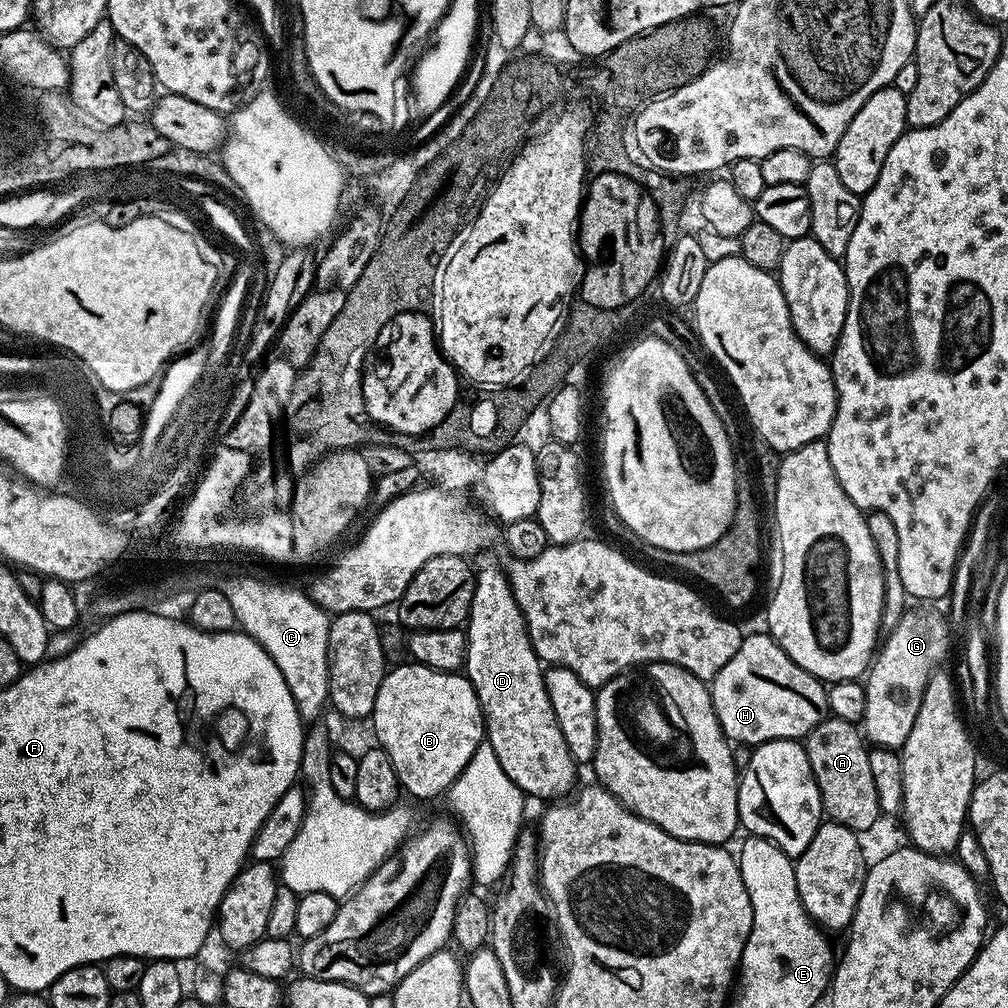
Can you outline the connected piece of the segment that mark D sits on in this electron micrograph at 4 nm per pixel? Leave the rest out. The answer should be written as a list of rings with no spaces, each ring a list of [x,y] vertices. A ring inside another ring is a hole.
[[[481,567],[477,571],[476,589],[466,621],[466,635],[468,649],[463,671],[476,691],[476,697],[484,713],[486,741],[494,748],[494,754],[497,755],[502,770],[520,787],[525,797],[567,797],[577,787],[578,765],[566,746],[566,738],[562,738],[562,730],[558,730],[558,718],[554,718],[554,706],[550,706],[550,698],[546,694],[545,669],[530,642],[528,623],[514,598],[512,584],[508,581],[503,567]]]

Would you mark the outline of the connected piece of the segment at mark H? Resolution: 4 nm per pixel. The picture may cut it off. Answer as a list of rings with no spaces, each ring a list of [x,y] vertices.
[[[745,635],[734,658],[730,658],[710,681],[718,722],[729,741],[737,745],[800,740],[829,715],[825,685],[795,664],[771,635],[763,635]]]

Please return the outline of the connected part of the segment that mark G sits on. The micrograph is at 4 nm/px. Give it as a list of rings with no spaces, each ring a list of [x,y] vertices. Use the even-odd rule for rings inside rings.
[[[912,607],[883,637],[863,681],[862,732],[867,743],[877,748],[903,748],[906,738],[910,738],[910,730],[914,730],[914,718],[928,680],[943,665],[940,663],[948,652],[947,622],[932,609],[935,607]]]

